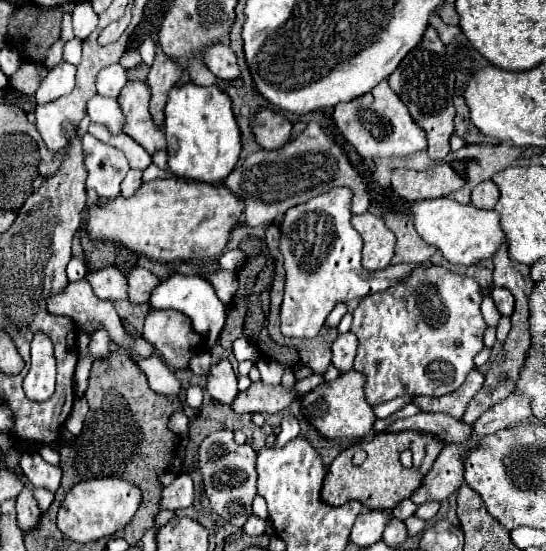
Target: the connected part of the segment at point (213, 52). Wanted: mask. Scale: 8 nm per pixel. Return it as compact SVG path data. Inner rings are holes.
M214 43L214 45L208 45L202 53L204 53L206 67L218 79L236 79L236 77L240 77L236 55L234 55L234 51L228 45Z

